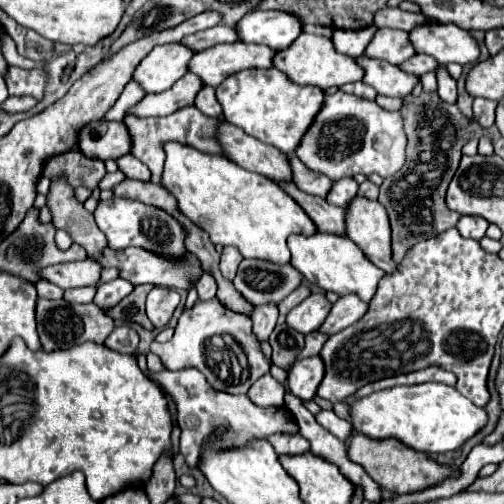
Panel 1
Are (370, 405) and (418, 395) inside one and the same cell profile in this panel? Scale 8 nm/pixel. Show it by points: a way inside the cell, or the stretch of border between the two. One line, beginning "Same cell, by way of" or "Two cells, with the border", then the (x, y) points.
Same cell, by way of (381, 414)

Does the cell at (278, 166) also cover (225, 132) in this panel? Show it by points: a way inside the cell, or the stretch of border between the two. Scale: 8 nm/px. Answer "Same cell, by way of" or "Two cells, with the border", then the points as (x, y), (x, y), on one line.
Same cell, by way of (267, 152), (241, 148)

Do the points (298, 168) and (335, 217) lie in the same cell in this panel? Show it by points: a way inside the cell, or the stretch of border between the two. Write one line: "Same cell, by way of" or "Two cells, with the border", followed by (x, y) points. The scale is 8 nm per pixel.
Two cells, with the border (290, 181), (293, 181), (293, 184), (295, 184), (295, 186), (297, 186), (299, 190), (305, 192), (306, 195), (313, 195), (325, 198)

